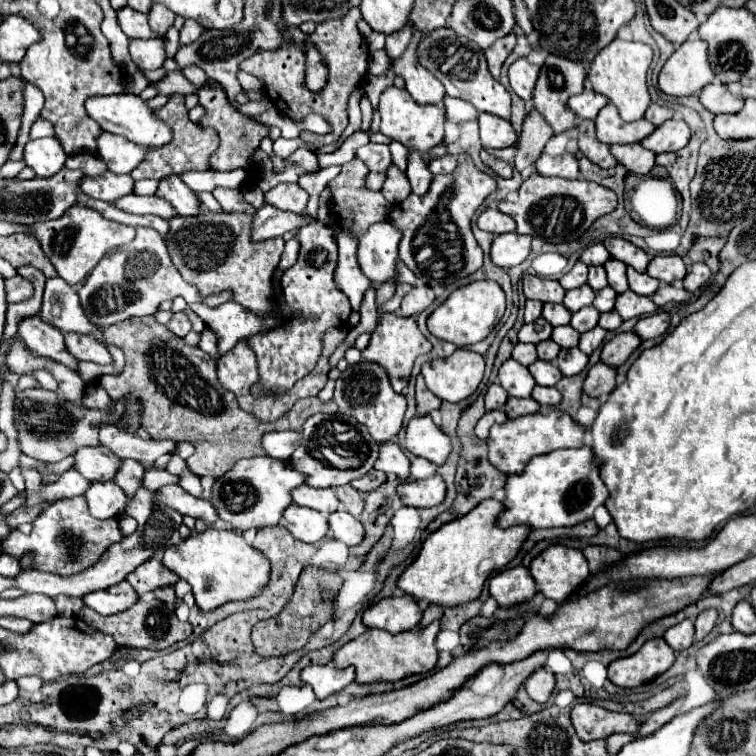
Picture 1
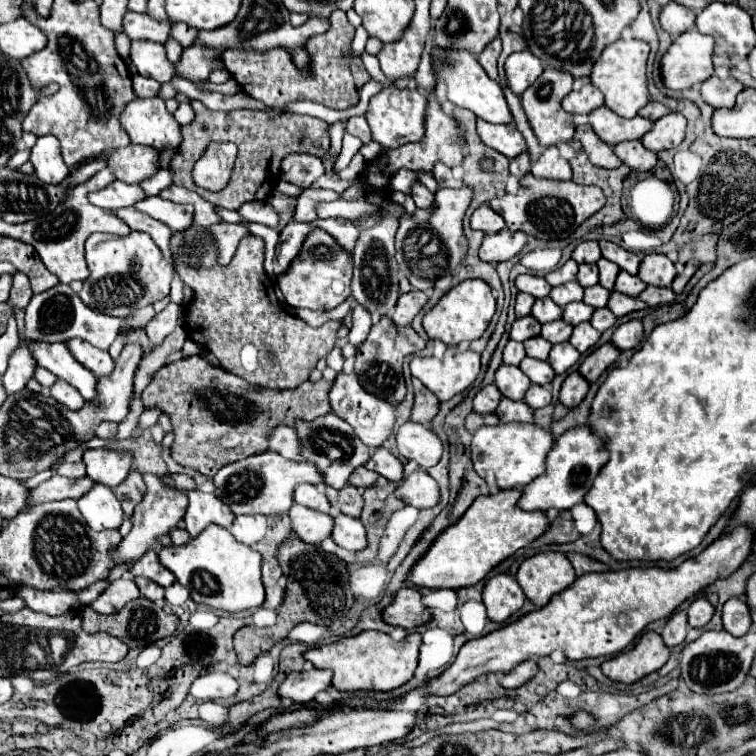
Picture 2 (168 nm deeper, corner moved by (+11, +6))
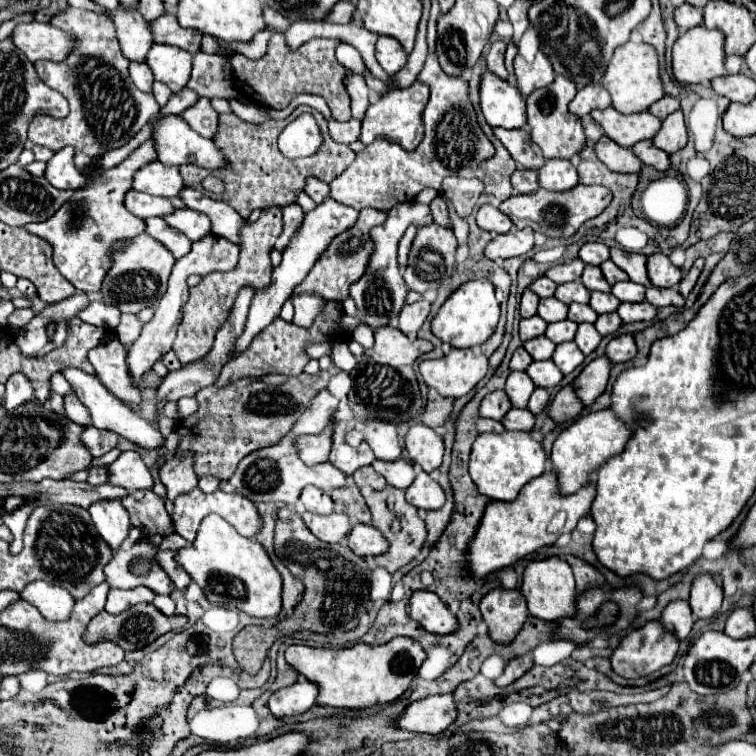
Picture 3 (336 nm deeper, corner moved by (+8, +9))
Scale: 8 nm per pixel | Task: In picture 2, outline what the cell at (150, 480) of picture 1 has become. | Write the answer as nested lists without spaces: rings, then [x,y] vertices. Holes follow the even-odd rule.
[[[163,475],[163,479],[169,483],[169,485],[175,485],[177,489],[197,489],[195,485],[195,479],[191,475]]]

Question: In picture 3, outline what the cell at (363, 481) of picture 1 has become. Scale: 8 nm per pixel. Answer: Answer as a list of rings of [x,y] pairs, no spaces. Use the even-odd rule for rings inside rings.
[[[362,466],[360,470],[354,472],[352,478],[354,478],[354,482],[356,482],[360,488],[372,486],[374,490],[382,490],[382,488],[386,486],[386,480],[384,480],[380,474],[376,474],[376,472],[372,470],[372,466]]]

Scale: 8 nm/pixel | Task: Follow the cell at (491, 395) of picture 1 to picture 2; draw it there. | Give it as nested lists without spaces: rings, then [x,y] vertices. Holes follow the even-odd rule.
[[[487,385],[483,387],[475,399],[473,399],[473,411],[479,413],[479,415],[489,415],[489,413],[495,413],[497,405],[501,401],[501,393],[495,385]]]

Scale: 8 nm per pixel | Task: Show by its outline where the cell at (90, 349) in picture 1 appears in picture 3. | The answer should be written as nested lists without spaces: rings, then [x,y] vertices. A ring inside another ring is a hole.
[[[106,340],[100,346],[92,348],[88,352],[90,364],[94,366],[98,378],[102,380],[102,384],[114,394],[118,396],[122,402],[126,402],[128,406],[136,408],[136,404],[140,404],[142,396],[140,396],[140,388],[132,384],[128,368],[126,368],[126,348],[116,340]]]

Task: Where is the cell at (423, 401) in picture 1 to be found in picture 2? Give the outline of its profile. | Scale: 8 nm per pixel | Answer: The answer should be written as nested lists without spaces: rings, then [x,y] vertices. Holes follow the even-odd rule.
[[[413,379],[413,387],[415,387],[415,407],[411,421],[427,425],[439,413],[439,399],[419,379]]]

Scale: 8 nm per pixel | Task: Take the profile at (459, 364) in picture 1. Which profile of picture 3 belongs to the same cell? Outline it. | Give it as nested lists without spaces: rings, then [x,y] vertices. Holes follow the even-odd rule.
[[[452,348],[448,356],[422,360],[420,374],[430,388],[436,388],[440,396],[460,398],[468,394],[488,370],[488,358],[480,348]]]

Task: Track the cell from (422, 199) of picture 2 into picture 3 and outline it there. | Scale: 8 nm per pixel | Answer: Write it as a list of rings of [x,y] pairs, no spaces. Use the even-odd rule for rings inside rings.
[[[436,196],[432,202],[430,202],[430,212],[432,212],[432,218],[436,224],[442,224],[442,226],[452,226],[450,218],[448,218],[448,208],[446,208],[446,202]]]

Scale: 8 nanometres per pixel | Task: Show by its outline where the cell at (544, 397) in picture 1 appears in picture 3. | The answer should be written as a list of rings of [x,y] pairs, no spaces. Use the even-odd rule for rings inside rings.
[[[536,388],[536,390],[532,392],[530,402],[528,402],[528,410],[530,410],[532,414],[538,414],[538,412],[546,410],[548,404],[550,404],[550,394],[548,394],[548,390],[546,390],[546,388]]]

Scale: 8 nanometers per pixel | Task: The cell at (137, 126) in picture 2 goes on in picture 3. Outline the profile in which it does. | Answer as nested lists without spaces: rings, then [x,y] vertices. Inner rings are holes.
[[[158,116],[152,124],[152,140],[156,144],[158,160],[164,164],[198,164],[204,168],[224,166],[224,156],[216,146],[196,134],[182,116]]]

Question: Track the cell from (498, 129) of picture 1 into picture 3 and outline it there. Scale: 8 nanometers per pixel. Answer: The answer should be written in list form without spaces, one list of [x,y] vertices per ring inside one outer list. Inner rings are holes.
[[[494,128],[494,136],[504,144],[504,148],[510,152],[518,168],[530,168],[536,170],[540,168],[546,160],[540,154],[538,146],[530,140],[528,130],[518,128],[518,130],[504,130],[504,128]]]

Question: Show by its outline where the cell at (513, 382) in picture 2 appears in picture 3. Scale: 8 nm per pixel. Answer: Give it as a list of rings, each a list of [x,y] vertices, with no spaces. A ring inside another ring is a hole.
[[[510,372],[504,390],[506,390],[512,406],[526,408],[528,398],[530,398],[530,394],[534,390],[534,382],[526,372]]]

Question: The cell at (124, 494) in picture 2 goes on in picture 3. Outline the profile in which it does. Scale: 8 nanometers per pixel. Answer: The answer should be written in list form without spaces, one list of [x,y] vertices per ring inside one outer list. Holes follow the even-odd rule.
[[[134,490],[122,500],[124,508],[130,514],[132,526],[140,528],[144,536],[150,534],[172,534],[172,518],[164,508],[164,498],[154,494],[152,490]]]

